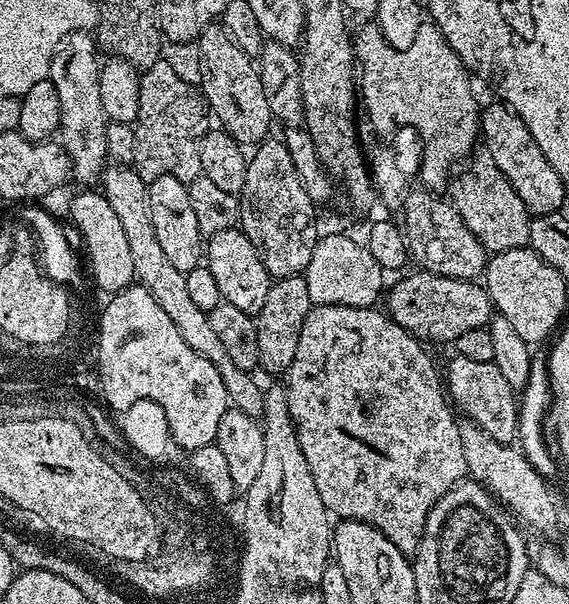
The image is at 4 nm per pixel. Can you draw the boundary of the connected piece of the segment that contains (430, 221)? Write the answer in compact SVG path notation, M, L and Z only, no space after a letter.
M435 190L408 191L407 213L401 219L404 236L407 237L407 250L412 261L420 269L445 278L478 281L487 271L489 253L485 245L465 226L461 214L450 199L442 200Z

